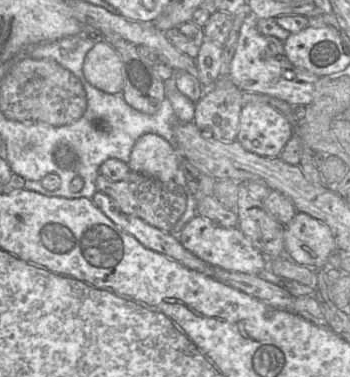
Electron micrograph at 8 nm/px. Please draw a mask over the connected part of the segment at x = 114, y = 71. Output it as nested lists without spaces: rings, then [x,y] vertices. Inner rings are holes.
[[[99,40],[88,51],[83,73],[95,88],[109,93],[121,93],[124,88],[123,64],[117,51],[106,41]]]

